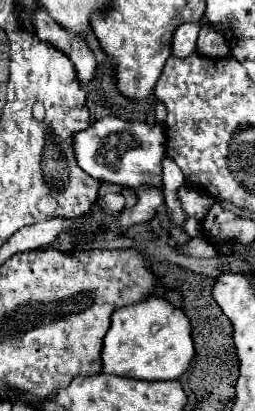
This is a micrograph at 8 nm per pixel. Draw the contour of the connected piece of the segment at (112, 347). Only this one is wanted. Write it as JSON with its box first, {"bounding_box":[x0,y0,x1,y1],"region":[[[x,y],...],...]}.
{"bounding_box":[103,293,195,381],"region":[[[155,293],[139,303],[119,307],[111,315],[111,327],[103,343],[103,373],[145,381],[179,379],[195,355],[191,325],[185,313]]]}

